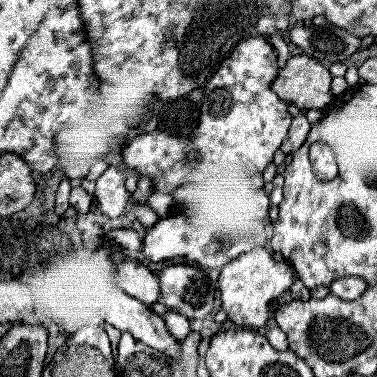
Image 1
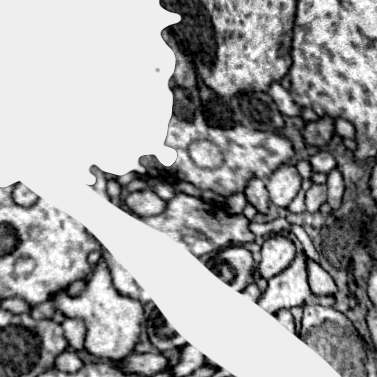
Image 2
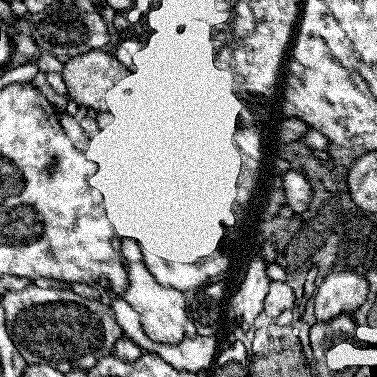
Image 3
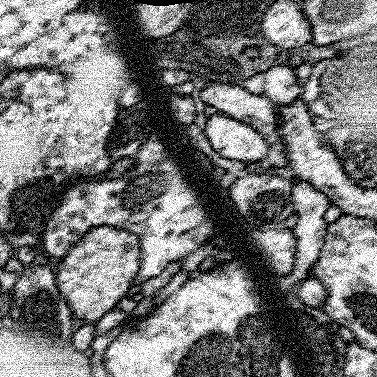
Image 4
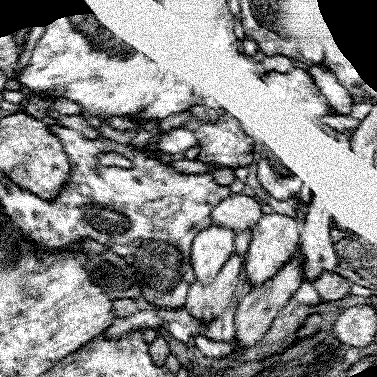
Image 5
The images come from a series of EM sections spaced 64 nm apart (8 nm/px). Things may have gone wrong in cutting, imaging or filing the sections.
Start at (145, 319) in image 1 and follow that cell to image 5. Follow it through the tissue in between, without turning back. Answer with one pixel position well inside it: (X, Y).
(255, 315)

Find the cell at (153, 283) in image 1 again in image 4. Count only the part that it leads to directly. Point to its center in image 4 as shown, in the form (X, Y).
(230, 138)

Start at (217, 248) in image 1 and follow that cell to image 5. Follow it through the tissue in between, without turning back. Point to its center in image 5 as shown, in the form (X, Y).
(228, 146)

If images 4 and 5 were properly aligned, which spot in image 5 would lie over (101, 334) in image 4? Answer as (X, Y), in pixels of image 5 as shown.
(23, 96)

